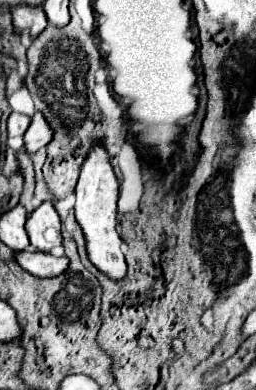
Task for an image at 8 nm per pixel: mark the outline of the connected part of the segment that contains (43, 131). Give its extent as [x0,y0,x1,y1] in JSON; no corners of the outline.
[23,113,53,153]

